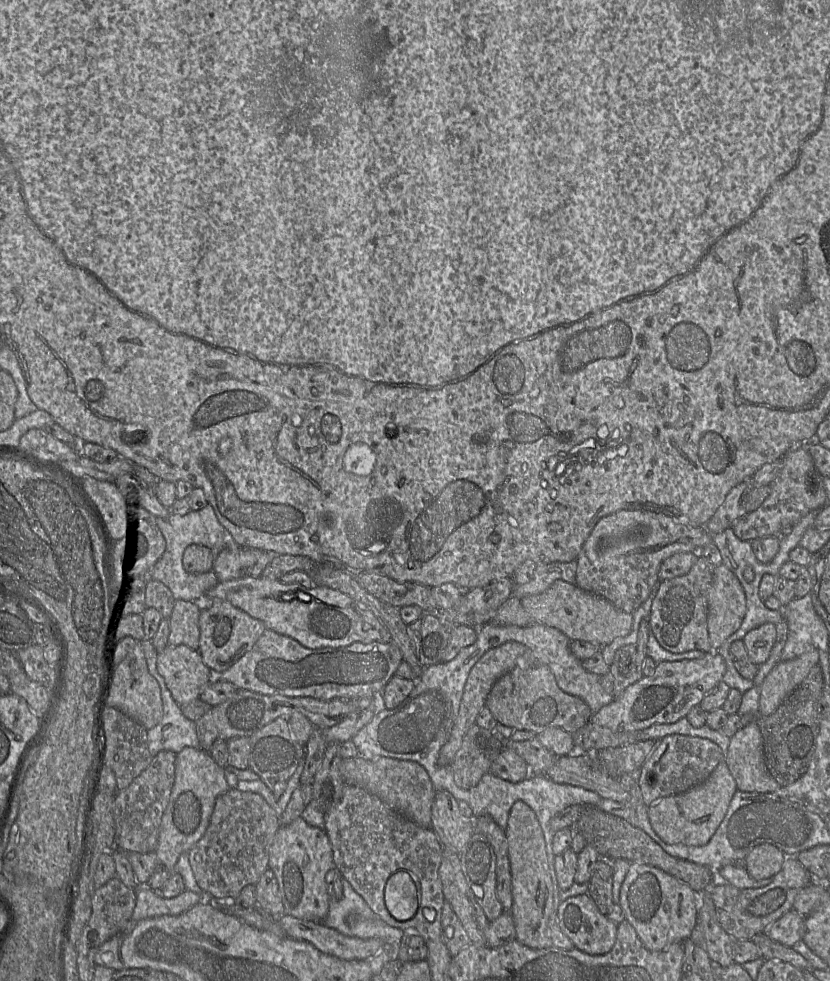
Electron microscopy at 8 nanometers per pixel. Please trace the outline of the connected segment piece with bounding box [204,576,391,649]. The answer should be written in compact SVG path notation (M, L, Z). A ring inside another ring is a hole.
M263 576L244 577L218 582L206 593L204 601L222 599L245 611L253 618L264 622L267 629L286 635L298 641L301 645L318 649L323 647L344 647L354 642L390 642L391 635L385 625L368 609L362 608L348 595L320 585L306 588L297 583L283 583L280 580Z

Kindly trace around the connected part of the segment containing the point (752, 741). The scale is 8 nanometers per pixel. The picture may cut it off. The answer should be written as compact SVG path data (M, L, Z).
M750 721L730 738L723 761L739 791L766 793L781 788L767 771L756 721Z

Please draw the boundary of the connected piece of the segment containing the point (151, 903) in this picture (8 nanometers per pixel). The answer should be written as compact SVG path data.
M148 883L139 884L131 919L136 922L163 915L179 915L201 902L201 899L200 894L187 889L176 897L164 898L159 891L151 889Z

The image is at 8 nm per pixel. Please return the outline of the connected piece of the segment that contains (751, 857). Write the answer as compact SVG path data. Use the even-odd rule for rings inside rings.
M772 844L755 846L744 858L743 866L755 880L773 878L782 868L786 855Z

